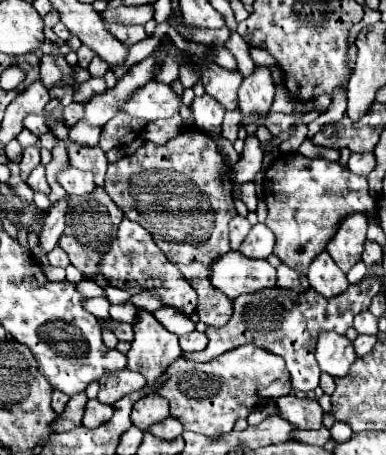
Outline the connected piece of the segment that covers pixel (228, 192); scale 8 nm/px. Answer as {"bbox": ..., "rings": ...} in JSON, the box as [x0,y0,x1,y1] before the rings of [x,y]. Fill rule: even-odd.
{"bbox":[105,129,237,325],"rings":[[[189,129],[165,145],[145,141],[133,155],[109,163],[105,191],[127,219],[143,225],[151,233],[157,247],[197,291],[199,319],[205,325],[225,325],[233,313],[233,303],[209,285],[209,261],[213,261],[217,253],[231,249],[227,221],[231,215],[237,215],[237,211],[233,205],[231,167],[225,165],[215,139],[205,131]],[[149,205],[161,205],[161,209],[151,209]],[[181,205],[195,207],[185,209]]]}

